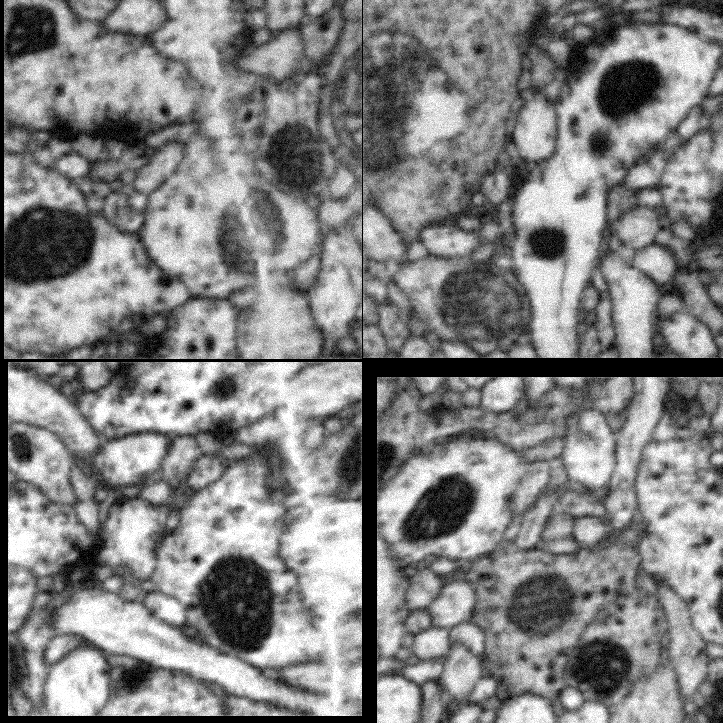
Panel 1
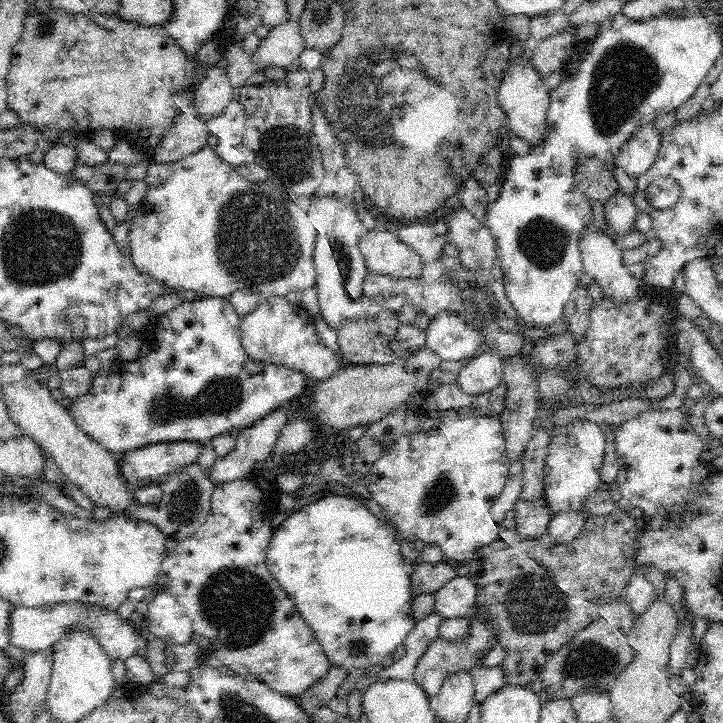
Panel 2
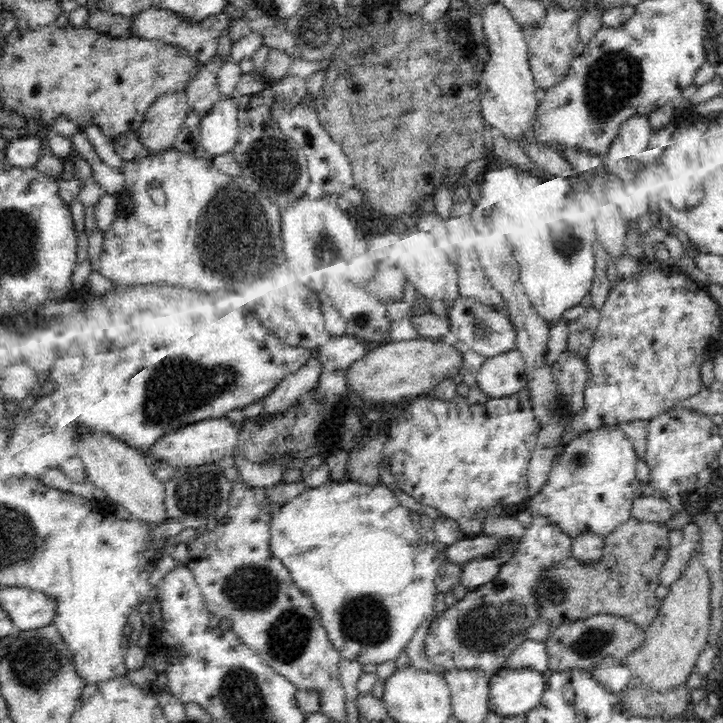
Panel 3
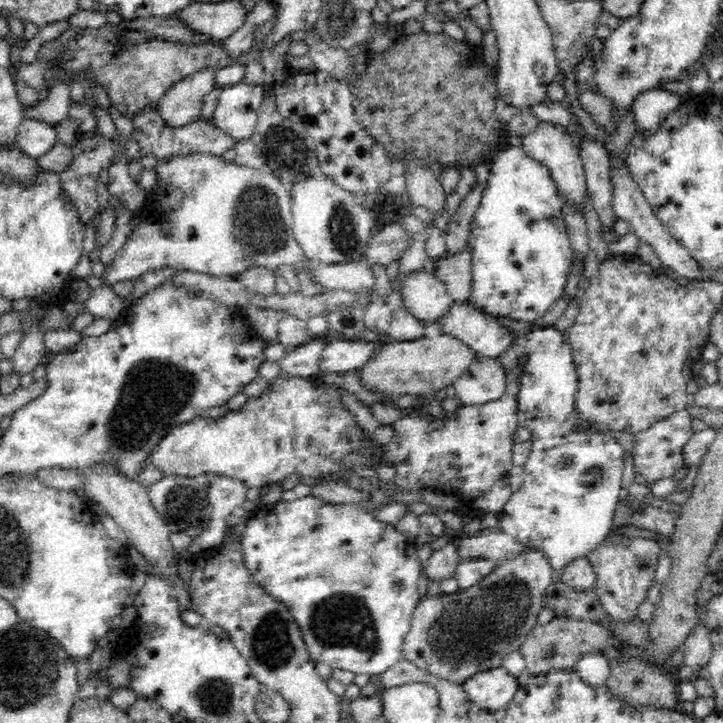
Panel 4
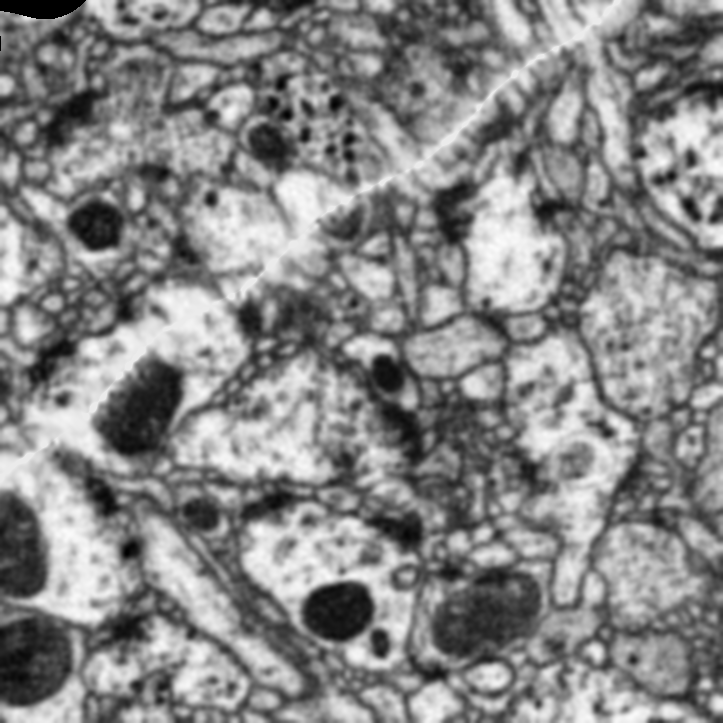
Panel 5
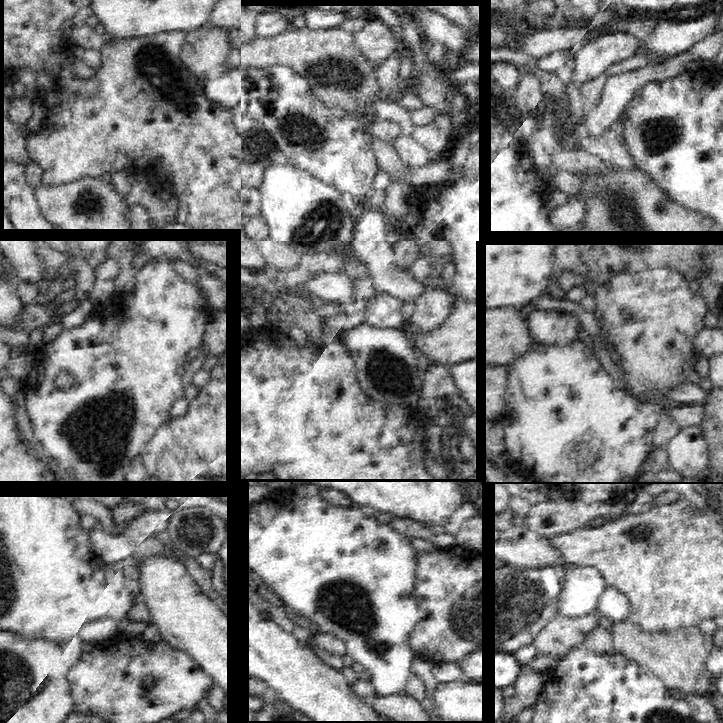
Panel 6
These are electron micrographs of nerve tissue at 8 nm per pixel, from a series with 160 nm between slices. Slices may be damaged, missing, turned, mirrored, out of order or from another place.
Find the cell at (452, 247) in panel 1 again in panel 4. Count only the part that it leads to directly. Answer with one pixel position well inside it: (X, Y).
(390, 244)

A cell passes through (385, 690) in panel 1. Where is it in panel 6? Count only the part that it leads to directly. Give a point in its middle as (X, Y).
(462, 701)

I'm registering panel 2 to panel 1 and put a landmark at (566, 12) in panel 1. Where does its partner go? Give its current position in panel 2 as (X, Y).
(560, 14)

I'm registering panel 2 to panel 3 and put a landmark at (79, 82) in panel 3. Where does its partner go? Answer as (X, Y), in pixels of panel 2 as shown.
(103, 83)

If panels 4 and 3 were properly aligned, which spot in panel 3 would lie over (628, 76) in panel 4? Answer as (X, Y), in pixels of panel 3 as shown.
(610, 83)

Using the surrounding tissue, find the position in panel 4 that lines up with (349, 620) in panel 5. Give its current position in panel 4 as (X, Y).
(342, 626)

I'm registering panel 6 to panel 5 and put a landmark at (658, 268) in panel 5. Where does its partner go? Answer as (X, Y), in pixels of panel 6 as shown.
(662, 269)

